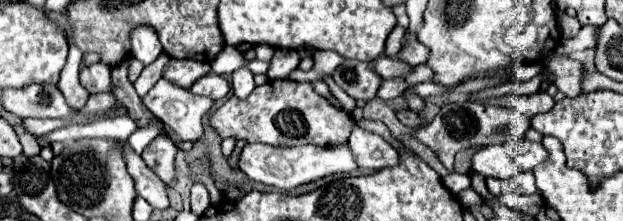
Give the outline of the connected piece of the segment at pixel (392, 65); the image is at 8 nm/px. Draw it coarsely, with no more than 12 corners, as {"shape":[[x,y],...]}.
{"shape":[[378,56],[374,72],[382,78],[410,74],[410,66],[398,58]]}

